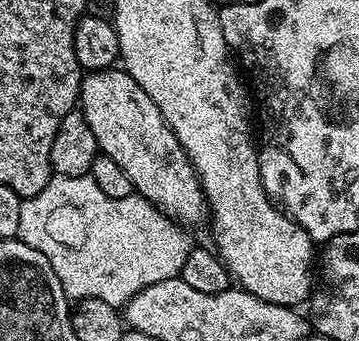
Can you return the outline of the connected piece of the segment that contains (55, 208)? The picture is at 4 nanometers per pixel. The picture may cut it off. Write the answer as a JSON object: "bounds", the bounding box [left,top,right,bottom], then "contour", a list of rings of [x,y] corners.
{"bounds":[17,175,191,309],"contour":[[[54,175],[39,194],[22,199],[17,236],[51,262],[51,270],[55,270],[70,301],[102,299],[111,307],[120,309],[141,289],[155,282],[180,277],[181,267],[183,262],[187,262],[191,247],[191,241],[180,231],[184,232],[177,221],[170,220],[151,201],[139,195],[107,198],[107,194],[95,186],[92,175],[79,178]]]}

